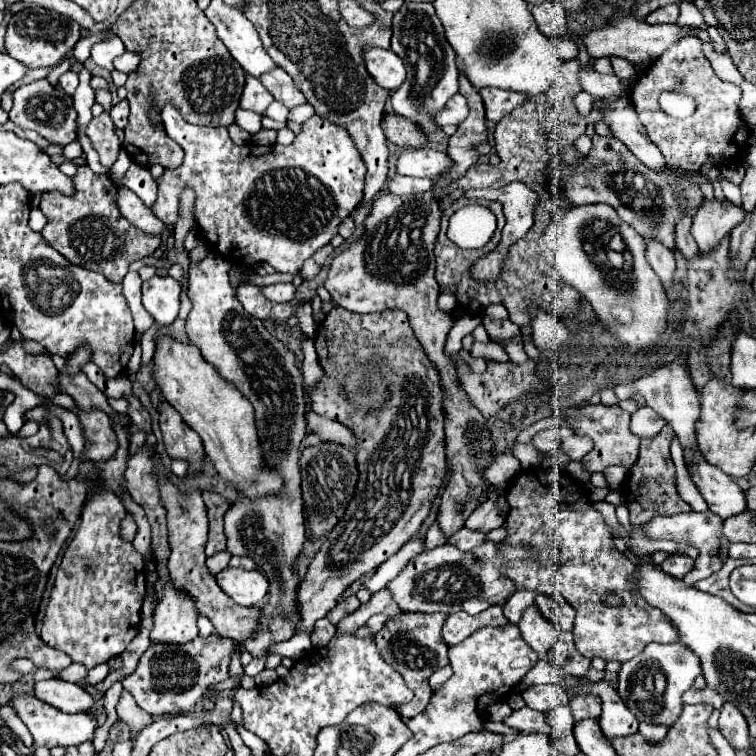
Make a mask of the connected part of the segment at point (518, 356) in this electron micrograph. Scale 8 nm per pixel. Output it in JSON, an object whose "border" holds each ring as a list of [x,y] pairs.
{"border":[[[504,340],[504,342],[500,342],[500,344],[504,346],[508,358],[514,360],[516,364],[524,364],[524,362],[528,360],[528,356],[526,356],[526,352],[524,352],[520,340]]]}

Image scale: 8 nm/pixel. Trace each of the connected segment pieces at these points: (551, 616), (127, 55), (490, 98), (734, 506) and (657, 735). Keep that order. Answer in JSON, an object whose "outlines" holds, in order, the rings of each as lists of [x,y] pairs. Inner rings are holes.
{"outlines":[[[[536,594],[534,606],[536,606],[538,612],[540,612],[544,618],[548,618],[560,632],[570,632],[570,630],[572,630],[576,612],[574,612],[574,608],[572,608],[566,600],[560,600],[560,596]]],[[[126,50],[124,54],[116,56],[112,64],[114,64],[116,70],[120,70],[120,72],[124,72],[124,74],[130,74],[130,72],[136,72],[136,70],[138,70],[140,56],[138,56],[136,52],[128,52],[128,50]]],[[[482,88],[480,96],[486,106],[486,120],[492,120],[492,122],[502,120],[508,112],[512,112],[512,108],[528,100],[526,94],[512,92],[512,90],[500,90],[500,88]]],[[[686,452],[688,468],[692,470],[692,480],[698,484],[708,510],[718,514],[722,520],[742,514],[746,510],[744,490],[716,466],[708,464],[700,452]]],[[[640,724],[640,732],[642,732],[642,736],[646,736],[646,740],[650,740],[650,742],[660,742],[660,740],[666,736],[668,728],[652,726],[652,724]]]]}

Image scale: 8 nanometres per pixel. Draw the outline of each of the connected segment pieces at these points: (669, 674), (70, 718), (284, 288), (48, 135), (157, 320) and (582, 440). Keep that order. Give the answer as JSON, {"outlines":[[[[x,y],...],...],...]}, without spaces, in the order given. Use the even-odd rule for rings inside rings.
{"outlines":[[[[682,642],[648,644],[636,658],[622,664],[618,672],[618,694],[624,698],[626,706],[632,710],[632,714],[636,714],[640,722],[672,726],[684,706],[682,694],[692,686],[698,674],[702,674],[700,660]],[[644,666],[650,666],[648,678],[642,678]]],[[[34,694],[16,696],[14,698],[14,710],[22,718],[22,722],[28,726],[28,730],[30,730],[30,734],[34,738],[34,744],[32,744],[32,748],[29,748],[30,755],[33,755],[38,746],[46,746],[46,748],[62,746],[62,748],[68,748],[68,746],[78,746],[82,742],[90,742],[94,738],[96,716],[92,716],[92,714],[86,714],[86,712],[82,712],[82,714],[80,712],[78,714],[60,712],[54,706],[44,704],[38,698],[34,698]]],[[[284,282],[284,284],[270,284],[264,286],[264,296],[272,302],[292,302],[296,298],[296,286],[292,282]]],[[[34,80],[32,84],[24,84],[14,90],[14,108],[10,110],[10,120],[20,128],[32,128],[50,144],[66,146],[76,140],[76,110],[72,106],[72,98],[54,88],[48,80]]],[[[152,276],[142,284],[142,304],[154,318],[154,330],[170,326],[180,308],[180,284],[170,276]]],[[[568,436],[564,438],[562,442],[562,448],[564,452],[570,456],[570,460],[582,460],[590,450],[592,450],[592,440],[586,438],[586,436]]]]}

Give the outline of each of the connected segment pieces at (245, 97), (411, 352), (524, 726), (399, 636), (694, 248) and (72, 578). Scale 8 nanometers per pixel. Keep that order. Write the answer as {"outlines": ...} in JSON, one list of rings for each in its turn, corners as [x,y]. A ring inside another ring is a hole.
{"outlines":[[[[248,74],[246,76],[246,84],[244,84],[244,92],[242,92],[242,98],[240,98],[240,108],[254,110],[254,112],[262,114],[272,102],[274,102],[274,98],[262,86],[262,82]]],[[[336,306],[318,324],[316,352],[324,376],[310,394],[312,410],[342,422],[354,432],[358,484],[342,520],[312,558],[298,588],[298,632],[312,632],[314,622],[338,604],[338,598],[352,582],[386,562],[418,532],[446,476],[440,374],[414,336],[406,312],[382,310],[376,314],[354,314]],[[376,356],[382,356],[380,366],[386,372],[392,396],[386,408],[366,414],[338,394],[338,380],[346,376],[346,360],[362,364]]],[[[528,706],[514,710],[504,724],[512,726],[518,732],[548,732],[548,724],[546,724],[546,714],[530,710]]],[[[404,614],[390,618],[388,624],[376,634],[376,644],[384,660],[402,674],[406,686],[412,690],[414,697],[408,704],[396,708],[400,716],[412,718],[422,712],[432,696],[432,688],[428,686],[428,678],[442,666],[448,664],[448,646],[444,644],[440,630],[446,620],[446,614]]],[[[684,208],[682,218],[678,220],[676,226],[676,246],[684,254],[684,258],[694,258],[698,254],[698,244],[690,236],[690,226],[692,226],[692,216],[688,216],[688,210]]],[[[98,490],[90,496],[80,528],[58,568],[40,632],[46,646],[62,650],[86,668],[120,656],[140,632],[140,608],[146,594],[144,556],[120,538],[124,514],[122,500],[112,492]]]]}

